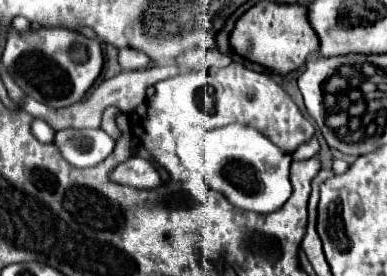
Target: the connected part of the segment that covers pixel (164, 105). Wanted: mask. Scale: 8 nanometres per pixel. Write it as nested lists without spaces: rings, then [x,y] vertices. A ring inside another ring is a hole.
[[[243,59],[217,71],[195,71],[189,75],[169,77],[156,83],[154,87],[156,92],[148,99],[148,103],[144,107],[142,103],[130,115],[129,127],[131,135],[149,151],[149,155],[159,165],[169,171],[171,181],[174,182],[182,183],[189,179],[193,163],[197,163],[195,153],[199,153],[199,143],[207,131],[227,127],[231,123],[249,125],[289,155],[303,141],[309,141],[315,135],[313,121],[309,121],[299,111],[285,89],[269,73],[251,69]],[[183,141],[189,141],[189,145],[183,145],[185,163],[189,165],[189,169],[183,165],[177,153]]]

